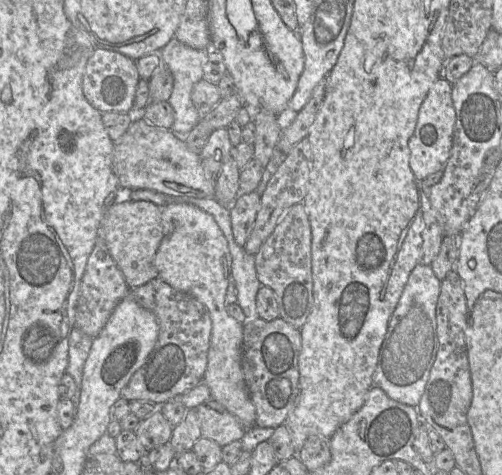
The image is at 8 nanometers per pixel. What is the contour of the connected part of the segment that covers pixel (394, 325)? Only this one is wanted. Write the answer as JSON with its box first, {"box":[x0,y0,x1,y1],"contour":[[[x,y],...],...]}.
{"box":[373,264,441,407],"contour":[[[417,264],[389,320],[373,375],[373,386],[380,387],[390,398],[412,407],[417,407],[420,402],[438,351],[436,307],[440,289],[441,281],[436,277],[431,266]]]}

